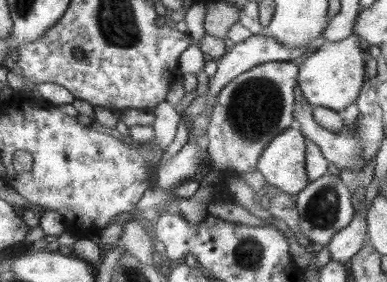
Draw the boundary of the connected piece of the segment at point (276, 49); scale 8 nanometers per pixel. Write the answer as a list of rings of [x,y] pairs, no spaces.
[[[253,34],[217,59],[216,74],[209,79],[209,96],[216,98],[230,81],[256,65],[267,61],[292,62],[306,52],[308,48],[288,48],[272,37]]]

